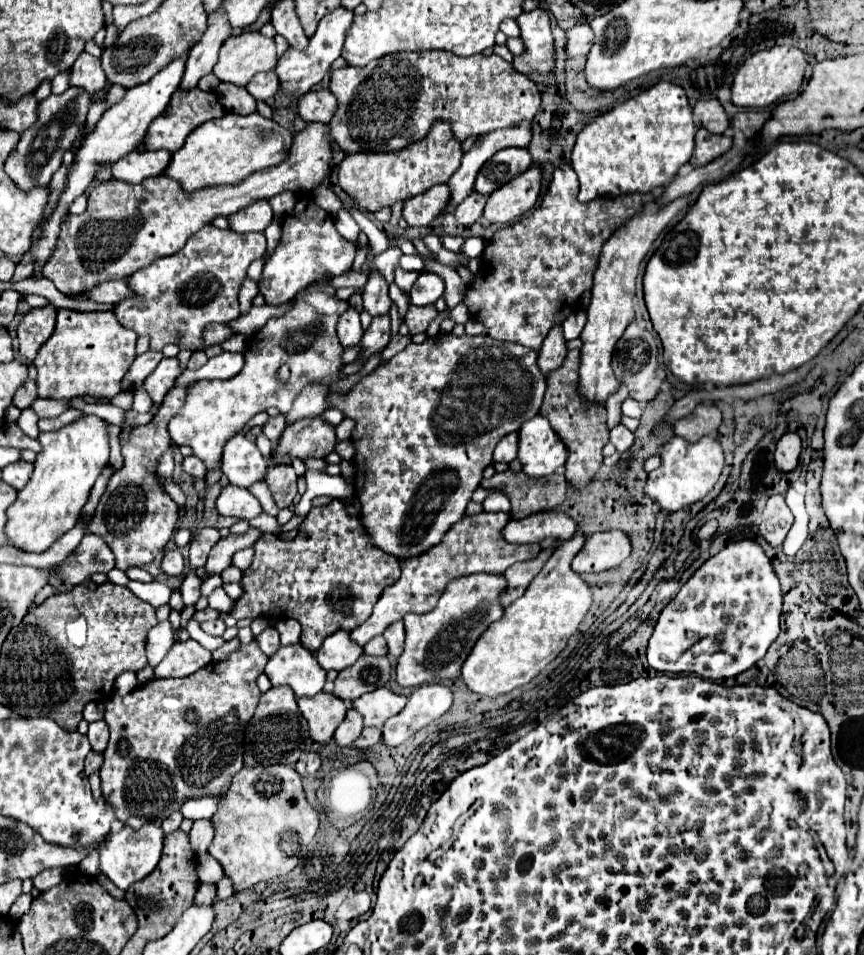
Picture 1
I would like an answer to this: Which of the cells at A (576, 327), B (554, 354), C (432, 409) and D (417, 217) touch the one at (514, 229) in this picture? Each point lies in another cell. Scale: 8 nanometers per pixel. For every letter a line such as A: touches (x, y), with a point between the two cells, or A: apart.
A: touches (569, 314)
B: touches (547, 334)
C: touches (511, 341)
D: apart

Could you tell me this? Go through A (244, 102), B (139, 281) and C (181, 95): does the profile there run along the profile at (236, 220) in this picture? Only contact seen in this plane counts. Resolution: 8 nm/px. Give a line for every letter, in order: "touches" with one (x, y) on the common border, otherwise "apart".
A: apart
B: touches (245, 232)
C: apart

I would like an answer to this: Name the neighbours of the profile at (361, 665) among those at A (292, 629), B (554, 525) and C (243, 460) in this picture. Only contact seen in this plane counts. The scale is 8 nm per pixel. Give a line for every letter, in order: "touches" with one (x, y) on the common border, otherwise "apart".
A: apart
B: apart
C: apart

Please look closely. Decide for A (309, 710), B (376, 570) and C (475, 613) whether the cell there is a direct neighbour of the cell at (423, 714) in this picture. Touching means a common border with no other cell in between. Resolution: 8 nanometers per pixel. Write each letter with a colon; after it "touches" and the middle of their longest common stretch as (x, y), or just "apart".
A: apart
B: apart
C: touches (424, 684)

